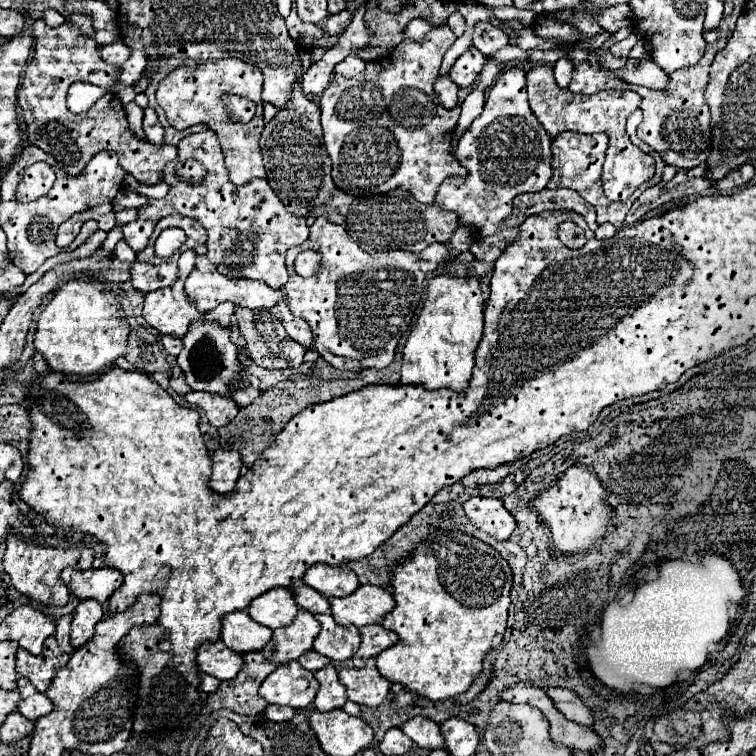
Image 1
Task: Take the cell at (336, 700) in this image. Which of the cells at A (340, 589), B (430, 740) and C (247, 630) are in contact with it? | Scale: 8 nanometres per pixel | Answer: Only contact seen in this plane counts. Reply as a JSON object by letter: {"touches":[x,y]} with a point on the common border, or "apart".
{"A":"apart","B":"apart","C":"apart"}

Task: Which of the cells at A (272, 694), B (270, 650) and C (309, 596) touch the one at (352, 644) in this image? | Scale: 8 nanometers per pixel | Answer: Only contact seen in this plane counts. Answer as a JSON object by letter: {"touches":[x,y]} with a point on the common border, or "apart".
{"A":"apart","B":{"touches":[319,631]},"C":{"touches":[321,613]}}

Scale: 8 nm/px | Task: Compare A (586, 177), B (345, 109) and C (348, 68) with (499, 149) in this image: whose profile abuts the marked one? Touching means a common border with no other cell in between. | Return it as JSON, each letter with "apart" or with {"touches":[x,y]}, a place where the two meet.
{"A":{"touches":[551,162]},"B":{"touches":[451,175]},"C":"apart"}

